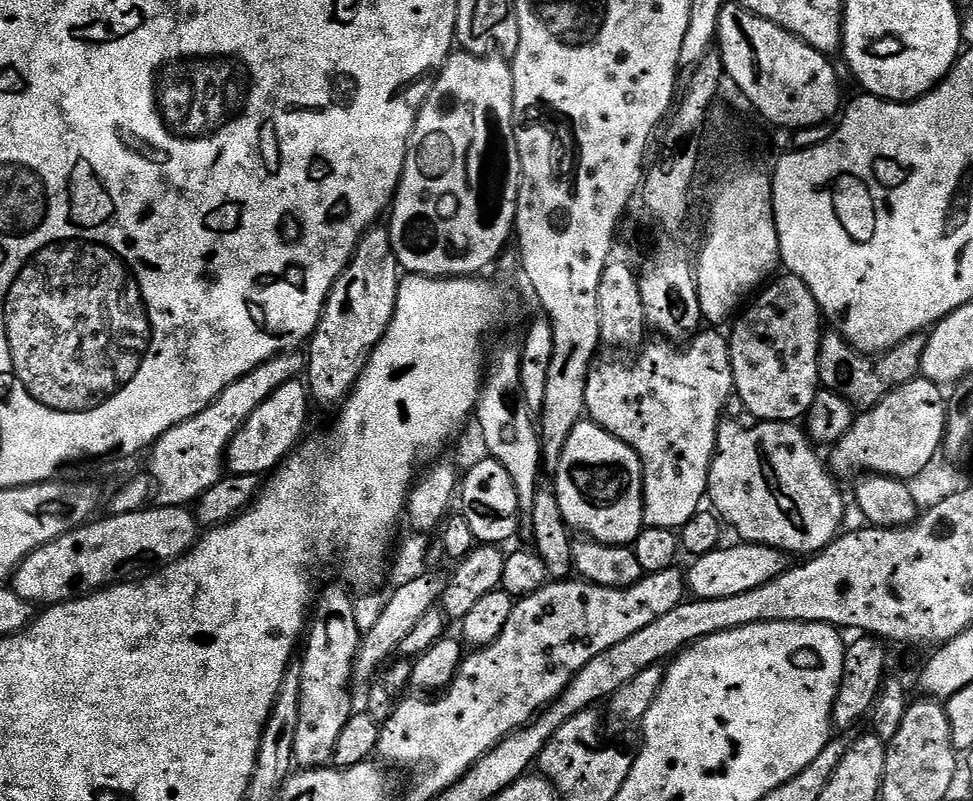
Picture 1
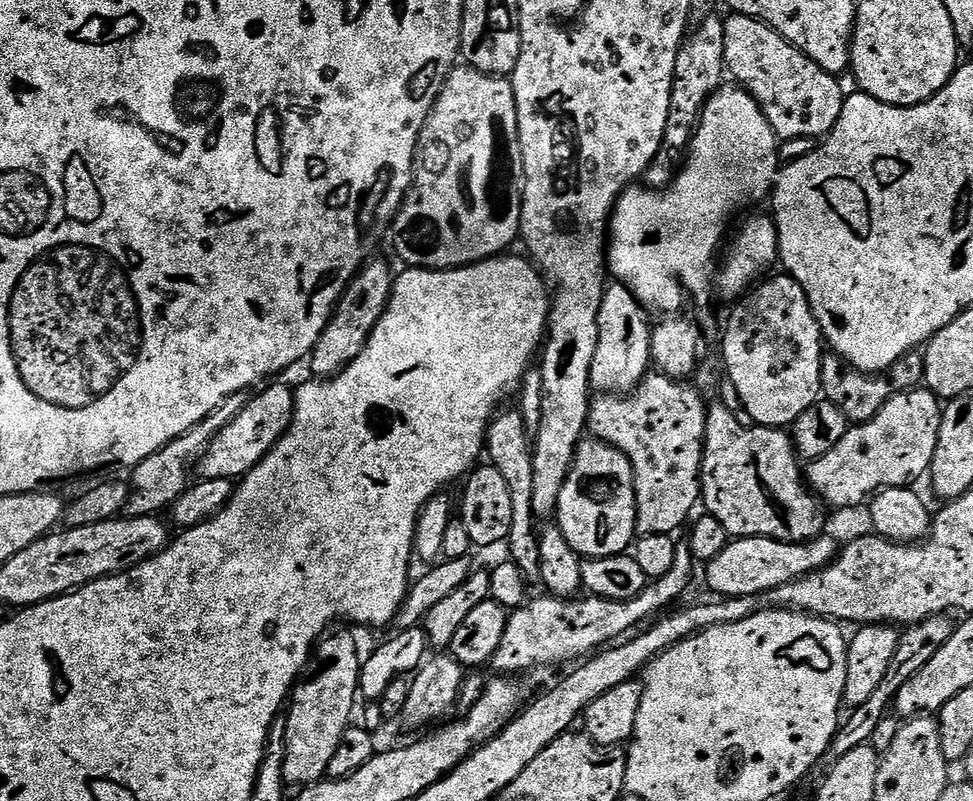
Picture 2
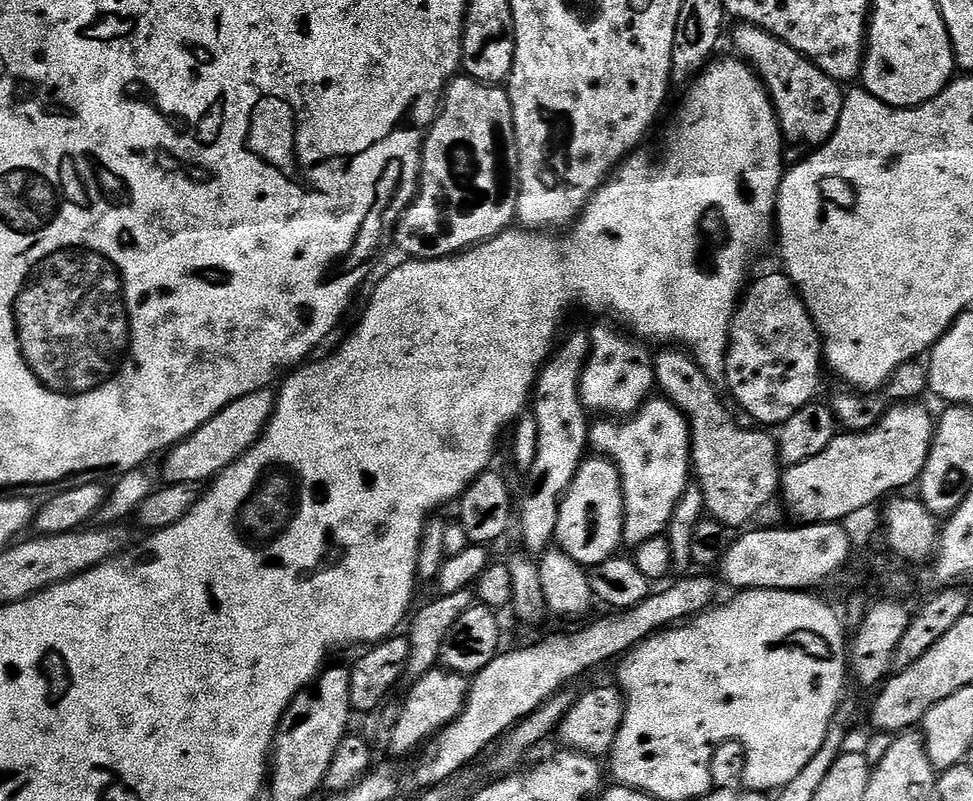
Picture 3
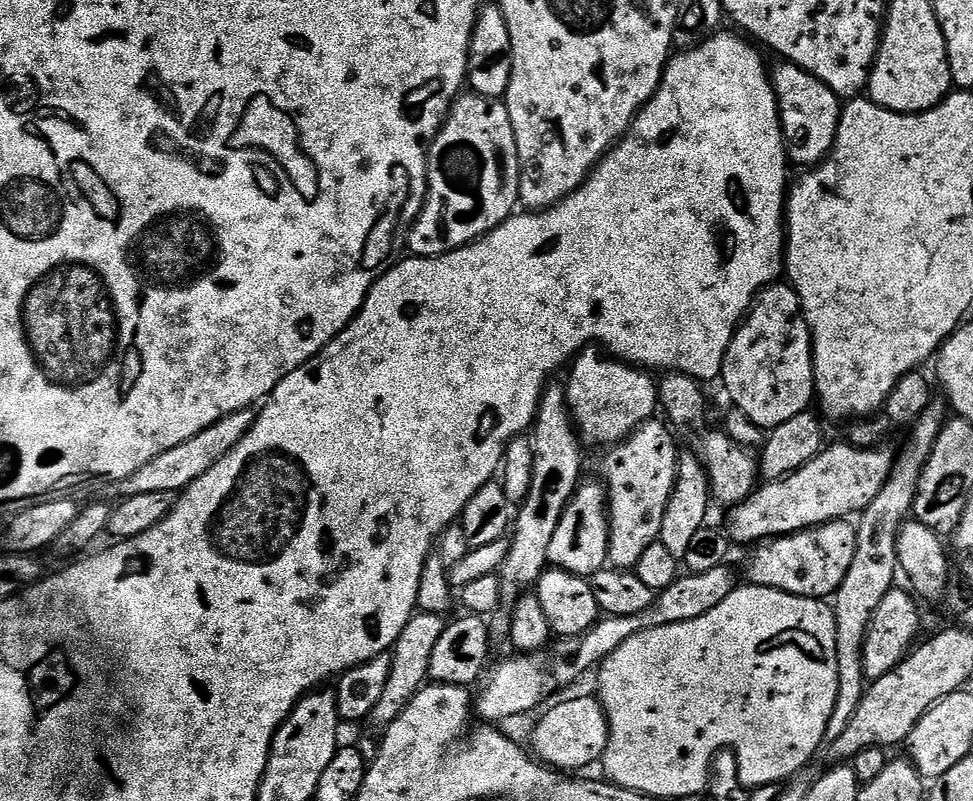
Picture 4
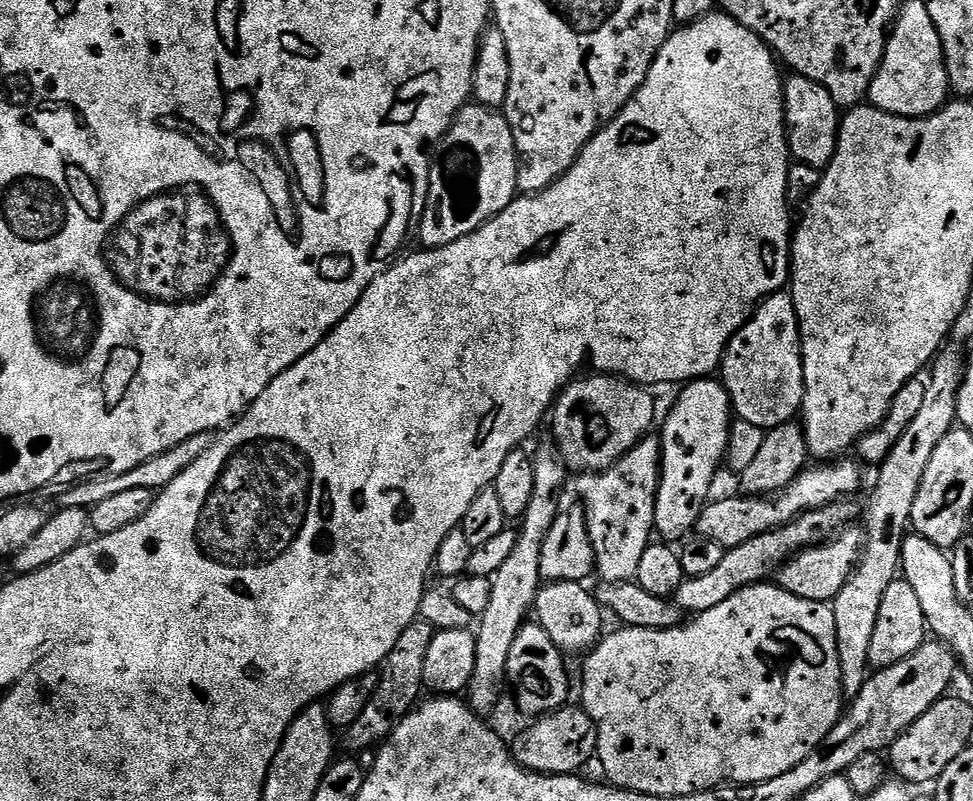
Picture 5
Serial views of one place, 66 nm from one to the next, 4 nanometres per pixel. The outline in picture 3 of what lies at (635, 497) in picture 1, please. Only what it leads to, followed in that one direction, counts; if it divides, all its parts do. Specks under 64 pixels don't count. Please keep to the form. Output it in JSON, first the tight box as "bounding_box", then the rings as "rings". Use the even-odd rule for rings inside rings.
{"bounding_box":[555,458,624,569],"rings":[[[588,458],[560,503],[555,543],[585,569],[611,560],[624,544],[624,495],[616,465],[603,458]]]}

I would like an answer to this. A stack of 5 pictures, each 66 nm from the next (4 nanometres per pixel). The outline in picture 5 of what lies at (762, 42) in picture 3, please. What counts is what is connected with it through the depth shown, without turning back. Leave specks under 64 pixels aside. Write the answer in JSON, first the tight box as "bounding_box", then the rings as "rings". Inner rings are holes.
{"bounding_box":[784,74,841,170],"rings":[[[799,74],[789,77],[784,85],[784,119],[788,129],[788,151],[795,163],[797,160],[808,168],[823,170],[836,153],[836,143],[840,137],[841,109],[834,102],[830,90],[826,90],[826,86]]]}

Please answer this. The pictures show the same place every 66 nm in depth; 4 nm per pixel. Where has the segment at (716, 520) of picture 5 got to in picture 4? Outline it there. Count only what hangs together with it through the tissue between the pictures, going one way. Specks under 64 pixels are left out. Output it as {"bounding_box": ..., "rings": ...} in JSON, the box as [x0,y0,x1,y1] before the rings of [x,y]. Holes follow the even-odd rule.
{"bounding_box":[727,442,894,546],"rings":[[[841,442],[831,448],[825,447],[810,462],[806,462],[797,472],[791,472],[781,480],[770,480],[761,483],[741,504],[733,504],[727,509],[730,540],[733,545],[748,544],[755,546],[761,540],[771,540],[777,536],[793,536],[796,532],[805,532],[808,528],[816,528],[820,524],[828,524],[832,520],[843,520],[855,517],[864,511],[882,490],[886,478],[892,473],[894,463],[893,449],[888,446],[874,448],[856,448],[850,443]]]}

